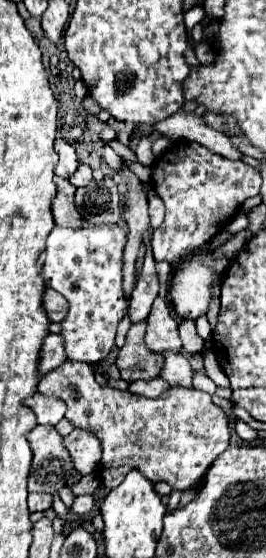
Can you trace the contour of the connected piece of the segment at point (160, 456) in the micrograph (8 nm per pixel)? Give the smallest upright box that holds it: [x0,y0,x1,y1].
[37,361,231,491]

